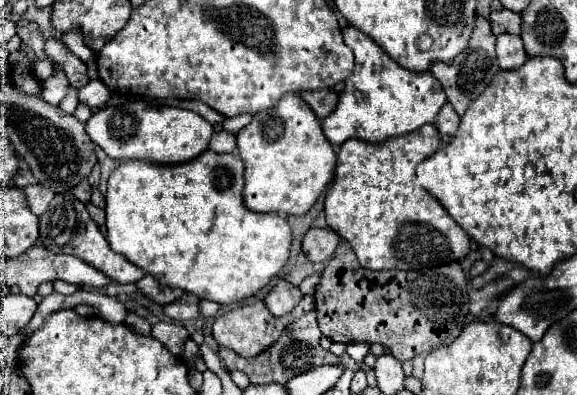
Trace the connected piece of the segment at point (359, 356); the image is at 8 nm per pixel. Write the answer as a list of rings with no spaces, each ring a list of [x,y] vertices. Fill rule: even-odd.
[[[349,343],[346,352],[357,362],[359,368],[362,368],[364,358],[370,352],[370,345],[367,343]]]

